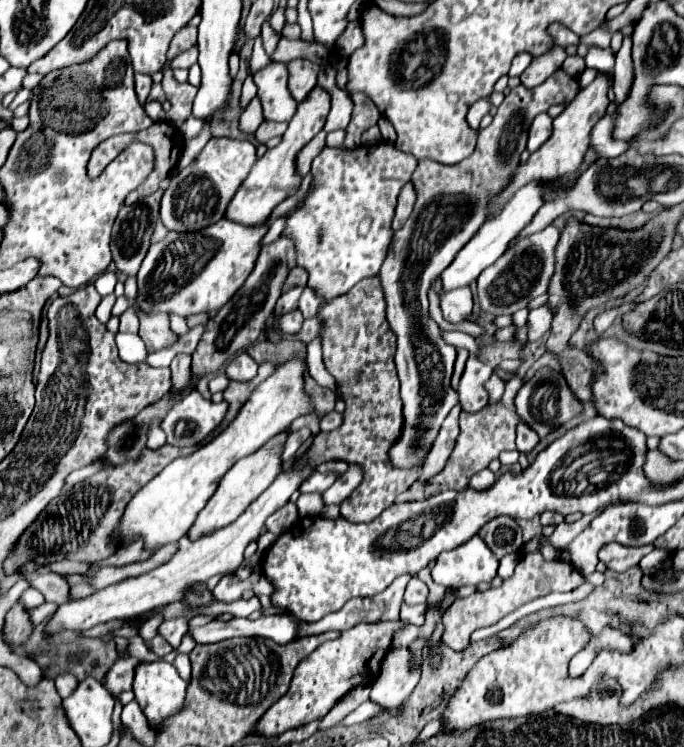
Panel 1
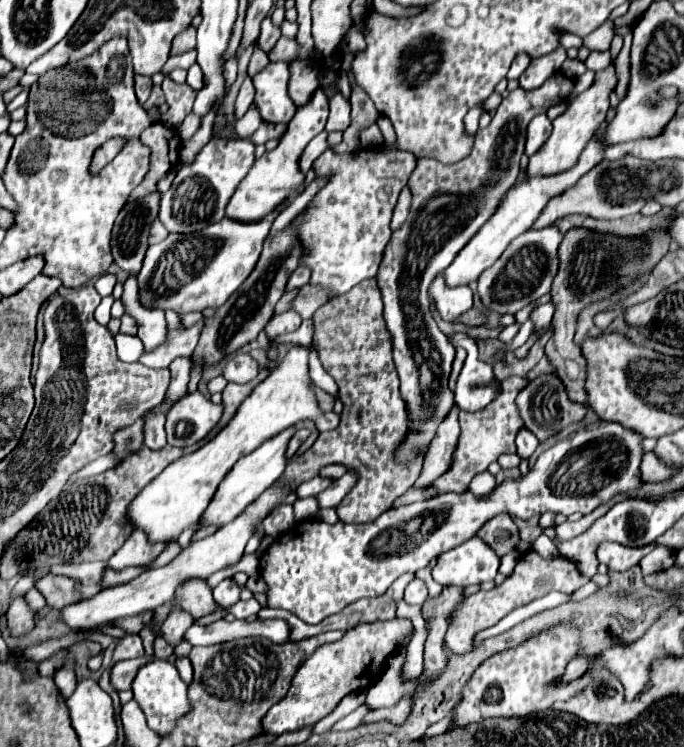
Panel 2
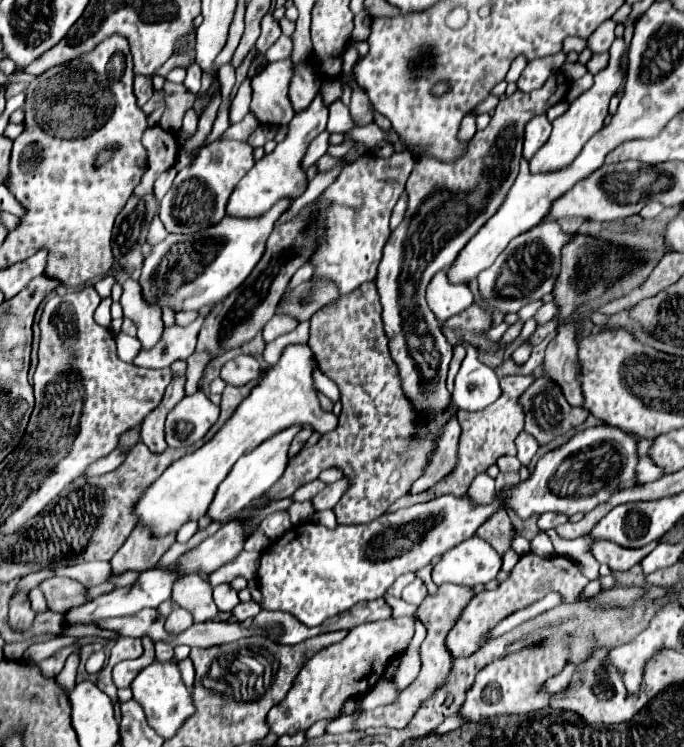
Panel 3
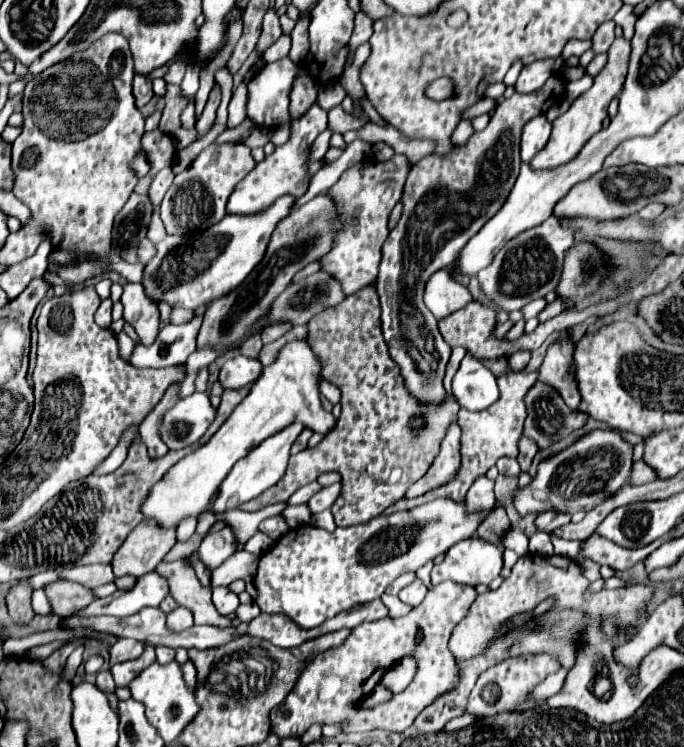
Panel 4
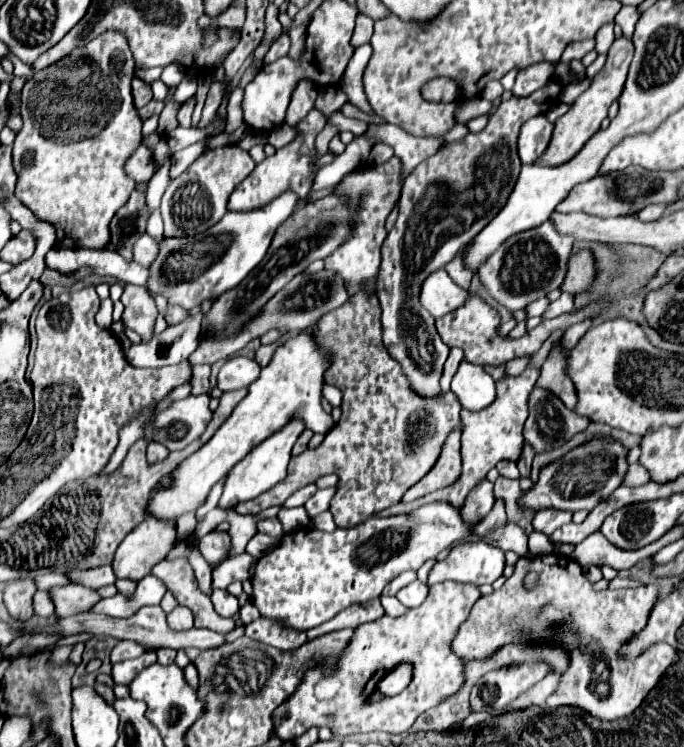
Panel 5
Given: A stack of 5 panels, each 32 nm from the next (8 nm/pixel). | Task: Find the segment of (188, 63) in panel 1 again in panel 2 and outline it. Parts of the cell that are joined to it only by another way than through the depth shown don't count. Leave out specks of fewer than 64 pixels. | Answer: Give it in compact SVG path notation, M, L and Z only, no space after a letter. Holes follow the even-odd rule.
M192 49L180 55L171 56L167 60L166 64L162 68L162 72L166 74L168 70L174 70L176 68L190 68L192 64L196 62L197 51Z

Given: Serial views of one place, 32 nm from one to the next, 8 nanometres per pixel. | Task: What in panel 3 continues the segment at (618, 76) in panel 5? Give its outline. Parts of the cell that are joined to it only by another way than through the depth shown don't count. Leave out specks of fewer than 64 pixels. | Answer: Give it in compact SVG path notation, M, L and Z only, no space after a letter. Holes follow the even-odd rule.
M616 38L610 46L610 64L600 70L596 76L594 76L594 86L590 90L586 90L584 94L580 94L572 104L570 108L558 116L552 126L552 134L548 138L548 142L532 156L530 160L530 172L532 174L544 174L544 172L558 172L560 168L566 168L572 164L572 160L582 152L584 144L604 126L604 118L608 116L608 102L612 98L612 94L618 92L618 86L622 82L622 74L620 74L620 56L624 52L626 44L622 38Z

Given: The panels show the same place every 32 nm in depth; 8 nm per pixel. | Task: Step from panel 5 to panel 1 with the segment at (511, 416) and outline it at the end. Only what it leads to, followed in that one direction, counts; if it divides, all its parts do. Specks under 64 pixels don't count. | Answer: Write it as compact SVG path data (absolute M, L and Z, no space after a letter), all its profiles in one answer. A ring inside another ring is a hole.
M512 376L506 382L506 392L496 406L486 406L476 414L462 412L460 414L460 436L456 440L456 446L454 446L444 470L438 472L430 480L416 480L406 492L402 492L402 496L398 496L398 502L424 500L424 498L430 498L442 490L462 490L468 486L470 476L476 474L478 470L486 468L494 458L498 458L498 454L502 450L516 450L514 438L516 438L516 424L520 422L520 418L518 418L516 408L514 408L514 396L522 384L524 384L522 378Z

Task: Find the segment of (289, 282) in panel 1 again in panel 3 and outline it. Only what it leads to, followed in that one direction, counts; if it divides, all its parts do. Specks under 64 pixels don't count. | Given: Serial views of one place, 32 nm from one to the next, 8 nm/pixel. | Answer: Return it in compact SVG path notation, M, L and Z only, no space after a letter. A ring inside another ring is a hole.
M304 264L300 270L296 270L296 274L292 276L292 280L290 280L288 288L292 288L292 286L298 286L298 284L306 282L310 276L312 276L312 268L310 268L310 264Z

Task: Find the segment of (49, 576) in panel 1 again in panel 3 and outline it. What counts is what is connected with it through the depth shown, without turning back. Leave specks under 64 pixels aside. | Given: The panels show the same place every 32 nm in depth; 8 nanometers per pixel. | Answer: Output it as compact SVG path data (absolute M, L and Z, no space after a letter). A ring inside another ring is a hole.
M62 576L44 580L40 584L40 590L44 592L44 596L48 600L48 608L62 612L62 614L66 612L66 608L84 604L88 600L82 584L78 584L76 580L70 580L70 578L62 578Z

